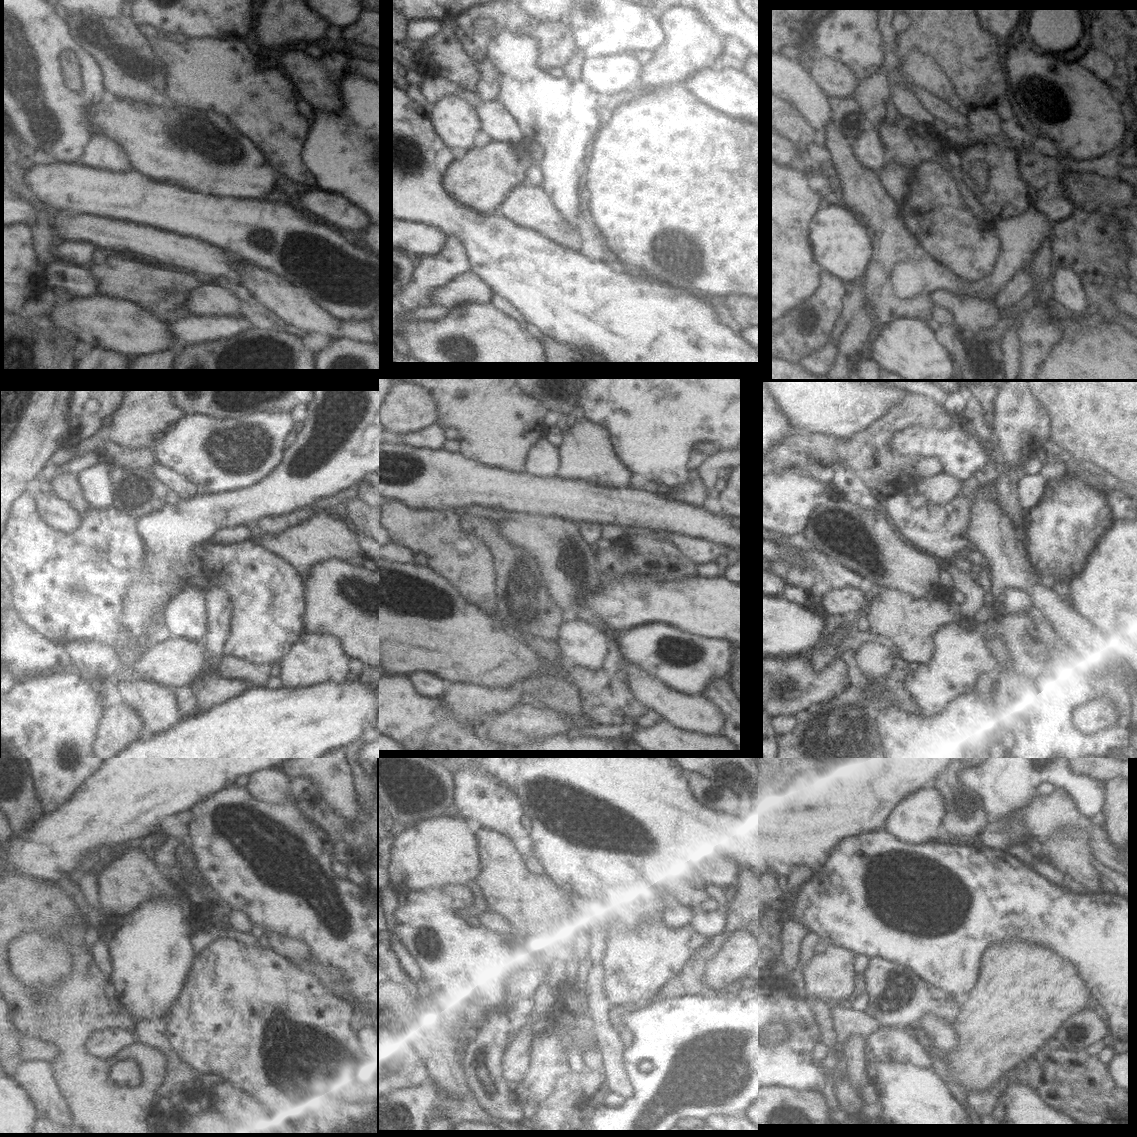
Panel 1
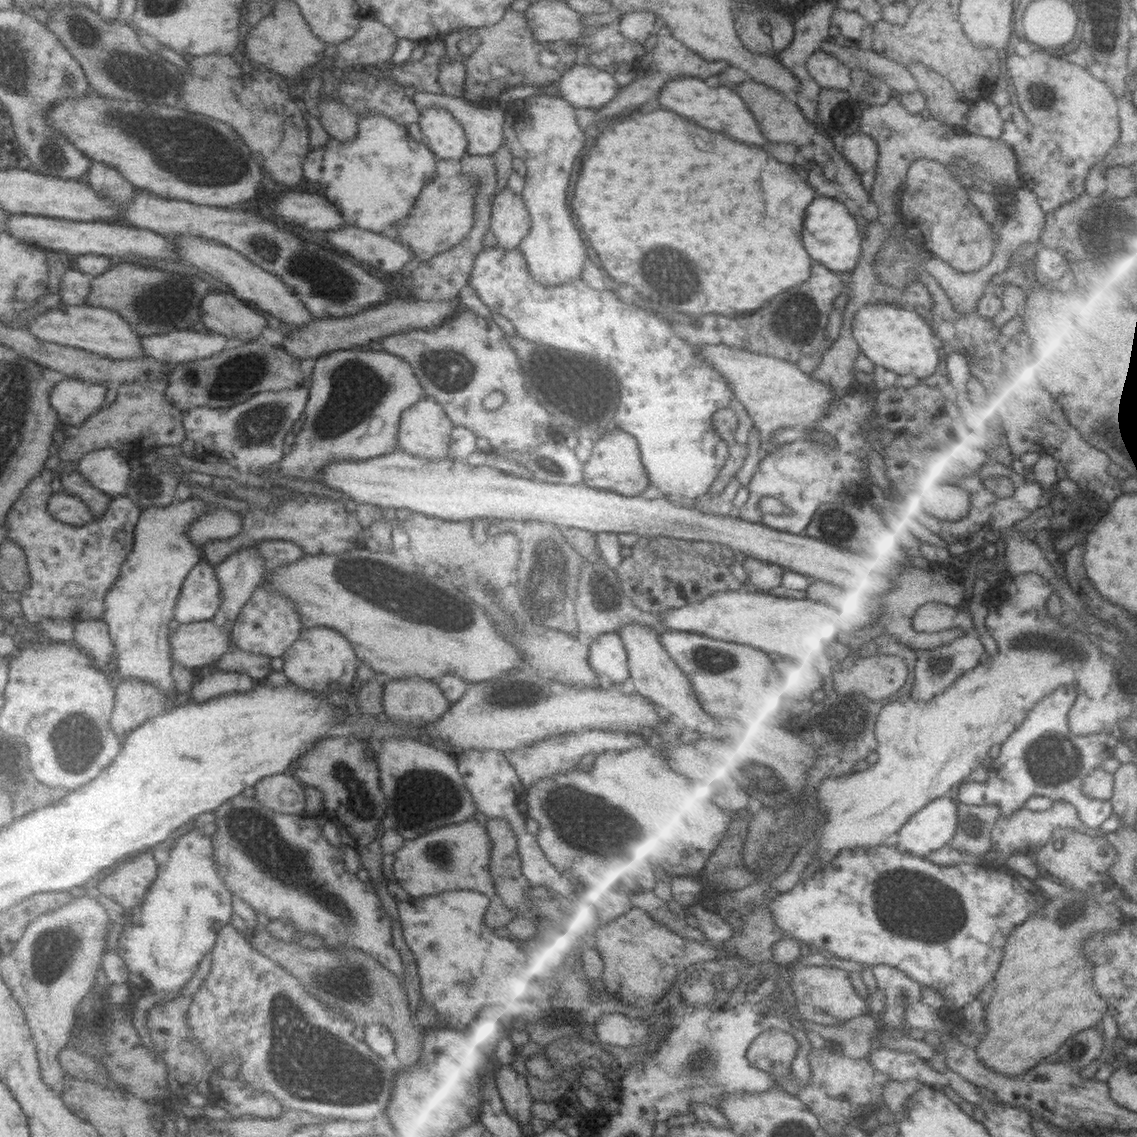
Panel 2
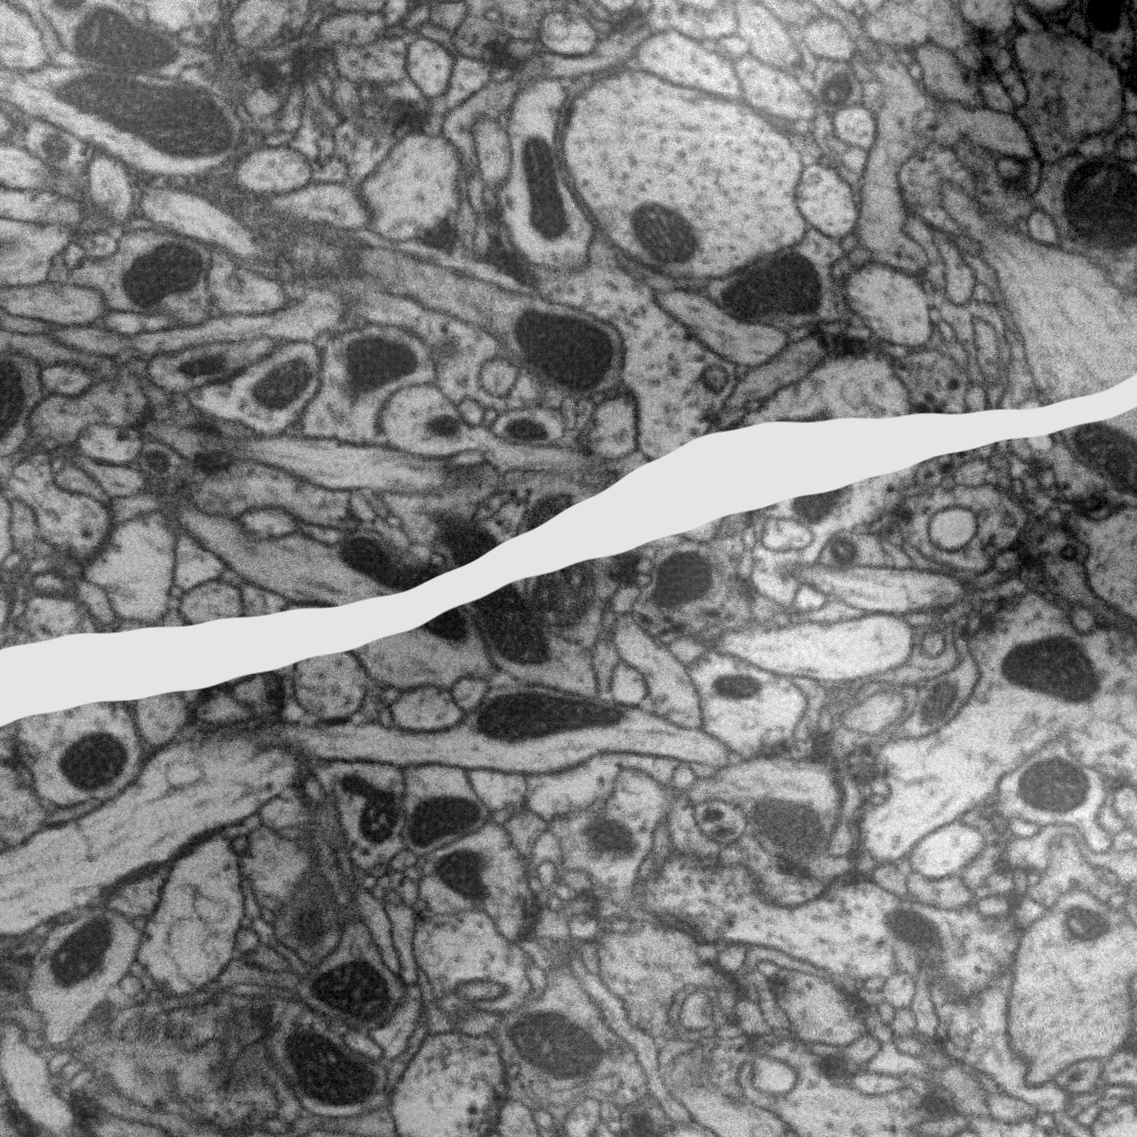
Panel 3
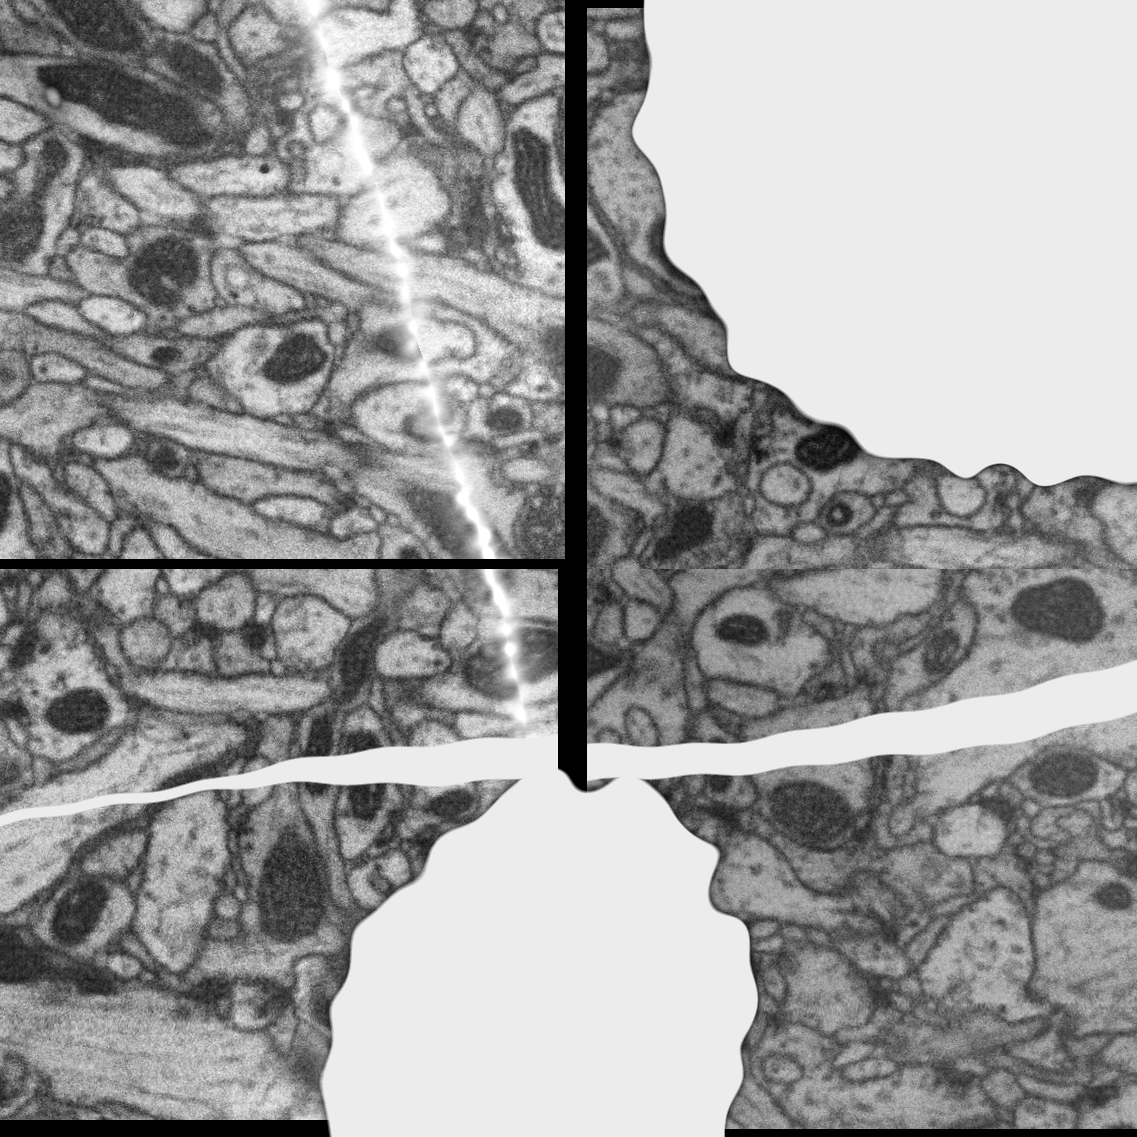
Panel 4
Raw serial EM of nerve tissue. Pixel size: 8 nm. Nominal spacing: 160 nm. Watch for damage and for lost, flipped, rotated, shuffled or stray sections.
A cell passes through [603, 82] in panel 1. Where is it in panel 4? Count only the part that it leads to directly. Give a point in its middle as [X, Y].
[558, 32]

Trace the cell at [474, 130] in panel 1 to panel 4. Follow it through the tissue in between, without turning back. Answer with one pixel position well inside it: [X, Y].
[431, 62]

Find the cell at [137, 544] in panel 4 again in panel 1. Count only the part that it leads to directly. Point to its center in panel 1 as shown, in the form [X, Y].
[351, 399]

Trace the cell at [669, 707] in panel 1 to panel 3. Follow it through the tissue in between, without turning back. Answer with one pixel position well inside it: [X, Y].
[668, 683]

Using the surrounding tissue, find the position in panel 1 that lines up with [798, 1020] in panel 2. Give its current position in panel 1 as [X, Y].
[794, 1006]

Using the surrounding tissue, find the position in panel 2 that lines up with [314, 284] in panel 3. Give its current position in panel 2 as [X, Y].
[315, 311]

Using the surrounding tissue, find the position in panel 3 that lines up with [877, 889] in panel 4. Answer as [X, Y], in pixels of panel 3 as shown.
[865, 908]

